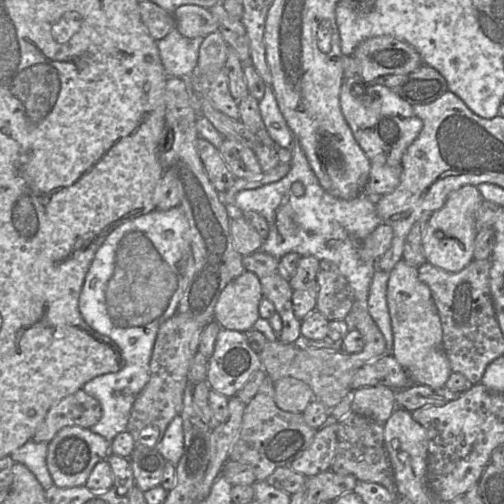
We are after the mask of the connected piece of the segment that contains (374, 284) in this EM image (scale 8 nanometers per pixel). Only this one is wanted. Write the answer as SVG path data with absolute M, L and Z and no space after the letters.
M383 270L374 273L367 299L367 311L386 341L385 355L391 355L393 348L393 332L386 298L389 276L390 273Z

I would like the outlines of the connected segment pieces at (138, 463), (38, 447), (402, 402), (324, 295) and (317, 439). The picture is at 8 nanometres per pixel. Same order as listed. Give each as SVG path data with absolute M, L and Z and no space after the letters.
M134 449L128 459L137 488L144 492L160 485L167 461L156 449Z
M29 440L10 454L14 462L25 465L35 475L44 490L54 484L46 465L47 449L48 443Z
M413 385L396 393L397 408L412 412L423 406L444 405L462 395L463 392L451 391L446 387L431 388L425 385Z
M321 260L315 281L319 287L315 310L329 321L344 320L353 306L354 295L339 268L333 262Z
M330 420L317 430L311 445L290 463L289 468L306 477L330 470L336 450L333 423Z

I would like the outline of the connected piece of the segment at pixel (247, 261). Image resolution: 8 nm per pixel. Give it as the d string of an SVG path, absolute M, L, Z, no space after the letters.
M261 250L242 258L246 272L257 276L261 284L262 297L273 303L275 312L282 320L282 329L277 339L283 343L294 342L301 335L301 320L298 320L292 308L293 289L289 280L279 273L279 259Z

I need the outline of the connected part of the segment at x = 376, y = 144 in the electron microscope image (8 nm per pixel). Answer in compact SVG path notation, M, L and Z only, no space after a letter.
M344 80L339 96L343 117L357 143L371 162L401 165L406 149L419 135L423 123L415 115L413 106L390 88L380 84L366 84L365 91L359 93L357 87L362 84L365 83Z

